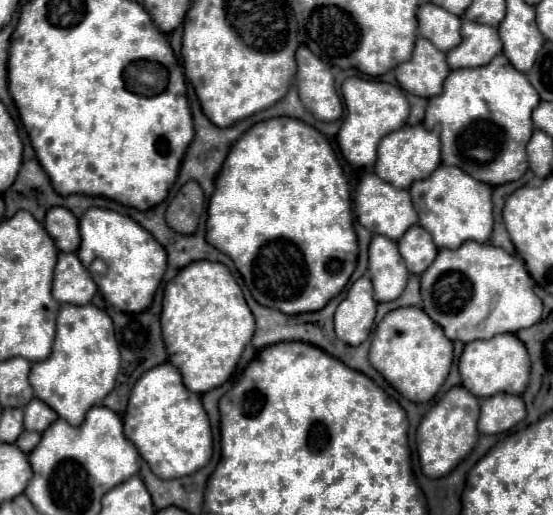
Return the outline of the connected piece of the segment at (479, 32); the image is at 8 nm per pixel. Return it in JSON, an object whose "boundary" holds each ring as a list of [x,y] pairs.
{"boundary":[[[463,21],[461,43],[447,53],[447,63],[451,69],[461,67],[481,67],[501,53],[501,39],[495,27]]]}

